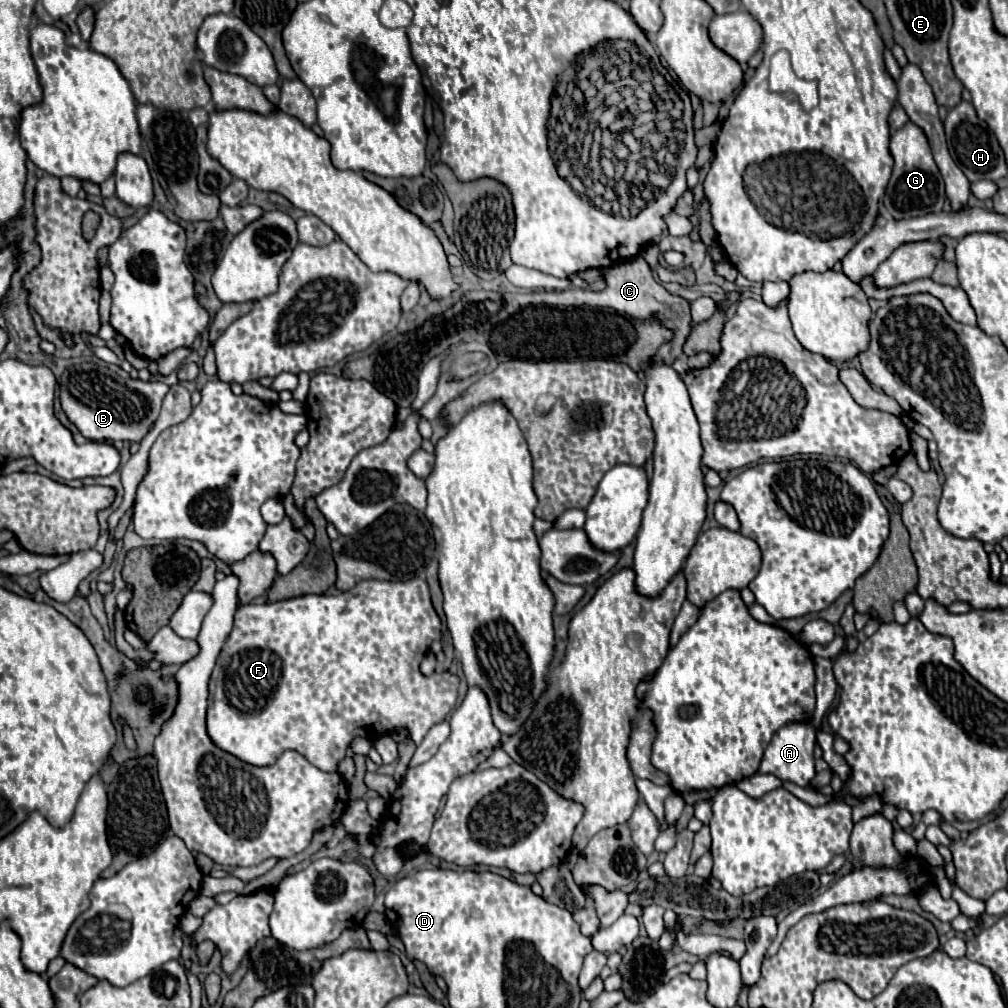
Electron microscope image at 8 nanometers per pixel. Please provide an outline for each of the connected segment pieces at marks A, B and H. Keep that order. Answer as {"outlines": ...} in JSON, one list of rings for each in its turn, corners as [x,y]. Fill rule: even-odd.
{"outlines":[[[[803,718],[799,722],[791,722],[785,724],[781,730],[777,730],[773,734],[773,740],[769,742],[761,766],[759,766],[759,774],[773,774],[781,780],[789,780],[797,786],[807,788],[811,778],[815,776],[815,760],[813,760],[813,746],[815,746],[815,726],[811,718]]],[[[95,362],[73,364],[61,376],[61,406],[79,432],[93,442],[139,444],[157,420],[161,402],[169,390],[163,382],[143,382],[121,376],[109,366]]],[[[961,102],[955,108],[951,108],[943,124],[945,124],[947,146],[953,154],[953,158],[957,158],[959,168],[971,182],[983,180],[983,178],[999,180],[999,178],[1007,176],[1007,164],[1003,158],[1003,150],[1001,150],[995,134],[989,130],[989,126],[983,120],[979,120],[971,102]]]]}

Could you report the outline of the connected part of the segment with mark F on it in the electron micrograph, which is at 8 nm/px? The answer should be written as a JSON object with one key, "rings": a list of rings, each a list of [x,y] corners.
{"rings":[[[411,578],[407,582],[381,582],[381,580],[361,580],[355,588],[341,592],[337,596],[325,596],[325,594],[307,594],[297,598],[287,598],[279,602],[267,602],[267,604],[247,604],[239,606],[235,614],[235,626],[221,648],[221,654],[217,658],[217,664],[211,674],[209,682],[209,708],[207,708],[207,732],[211,740],[225,752],[241,758],[243,762],[255,764],[255,766],[269,766],[273,764],[285,750],[297,750],[303,754],[313,766],[325,772],[335,772],[339,762],[345,758],[347,748],[355,738],[381,738],[385,734],[393,734],[395,730],[403,728],[409,732],[411,740],[419,744],[427,730],[449,716],[451,708],[457,704],[457,690],[459,690],[459,678],[447,670],[441,670],[437,674],[425,676],[419,670],[419,664],[433,644],[433,640],[439,640],[441,634],[441,620],[437,612],[431,606],[429,598],[429,586],[423,578]]]}

